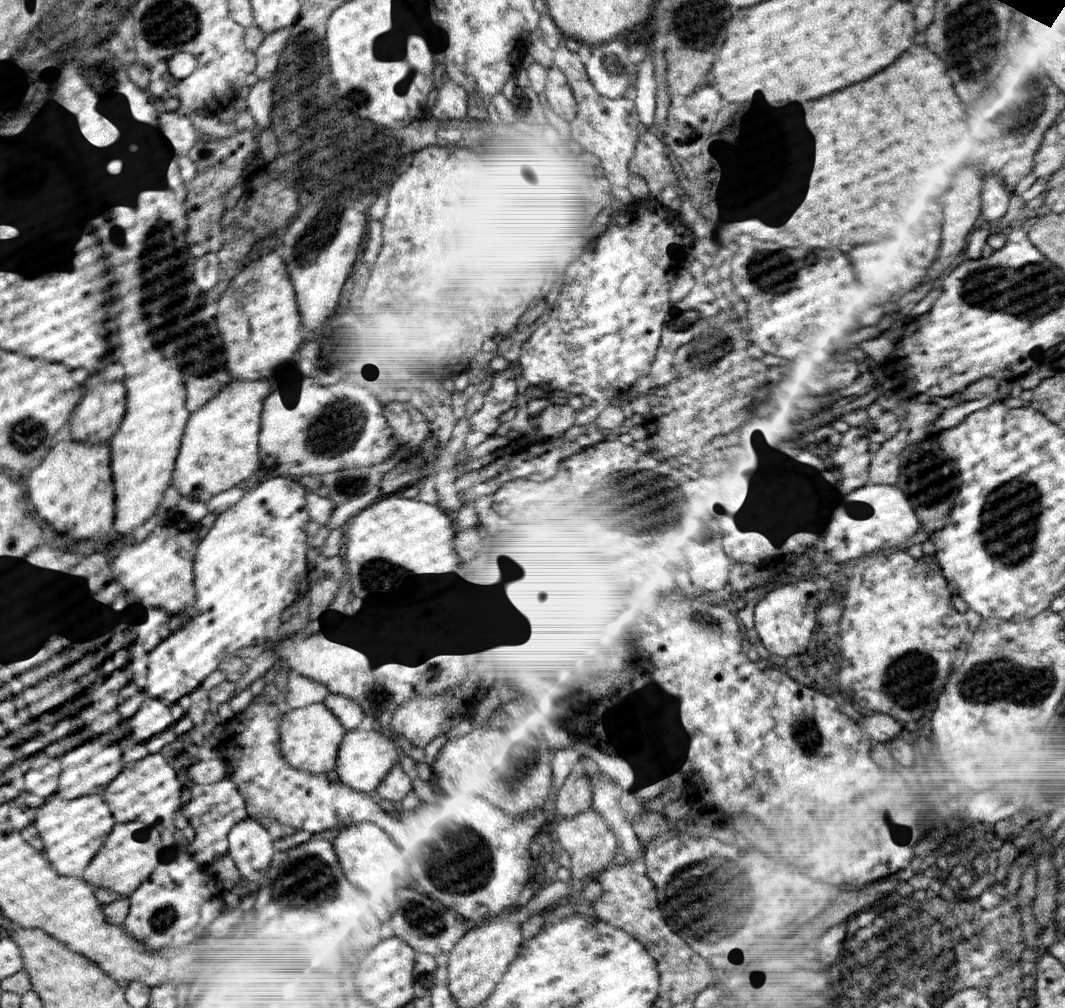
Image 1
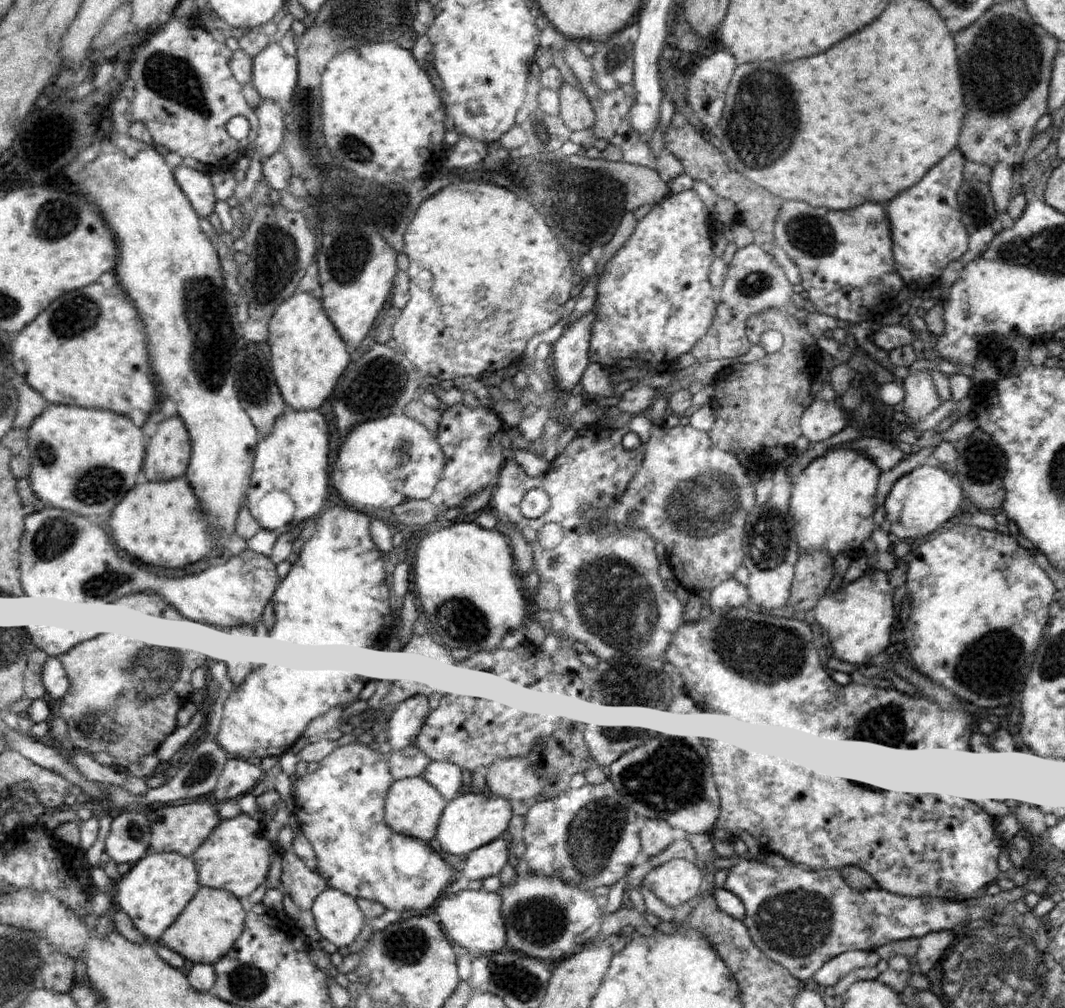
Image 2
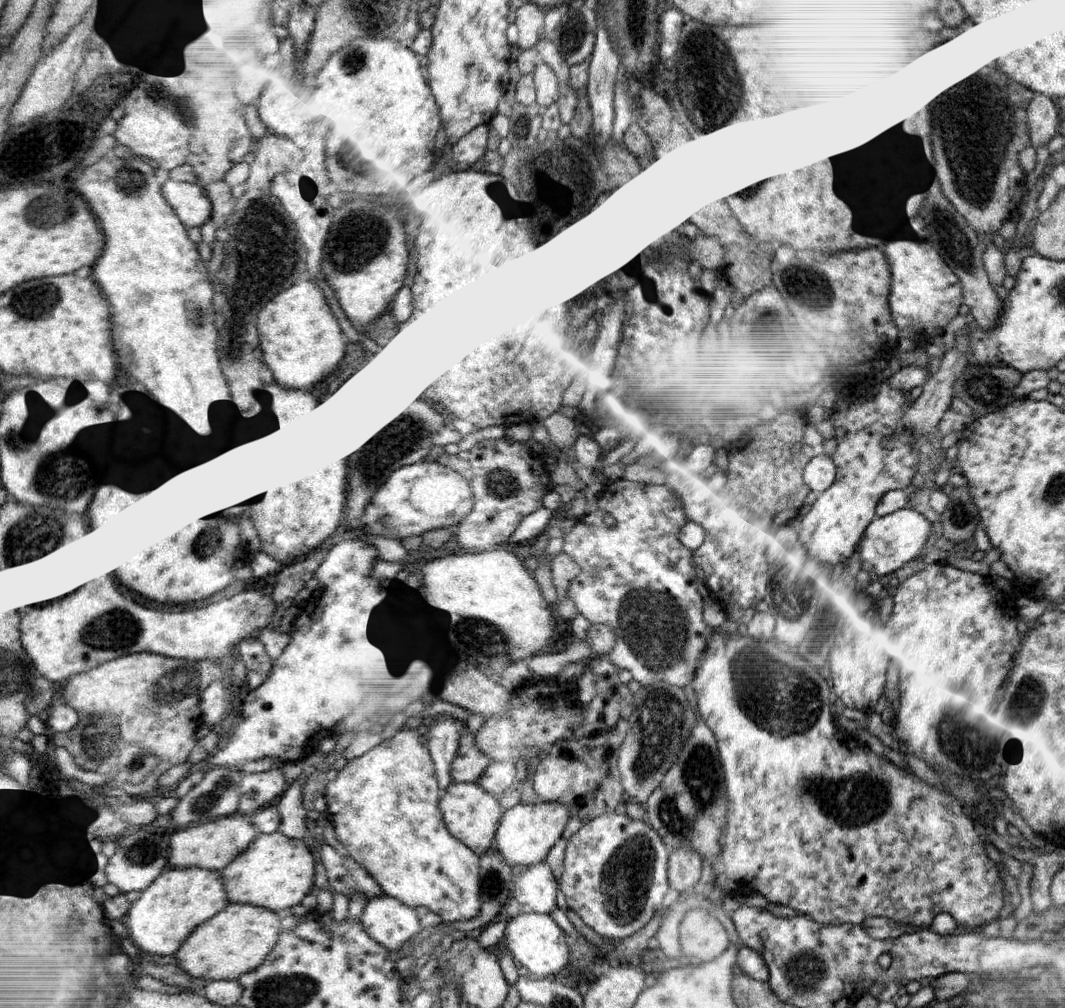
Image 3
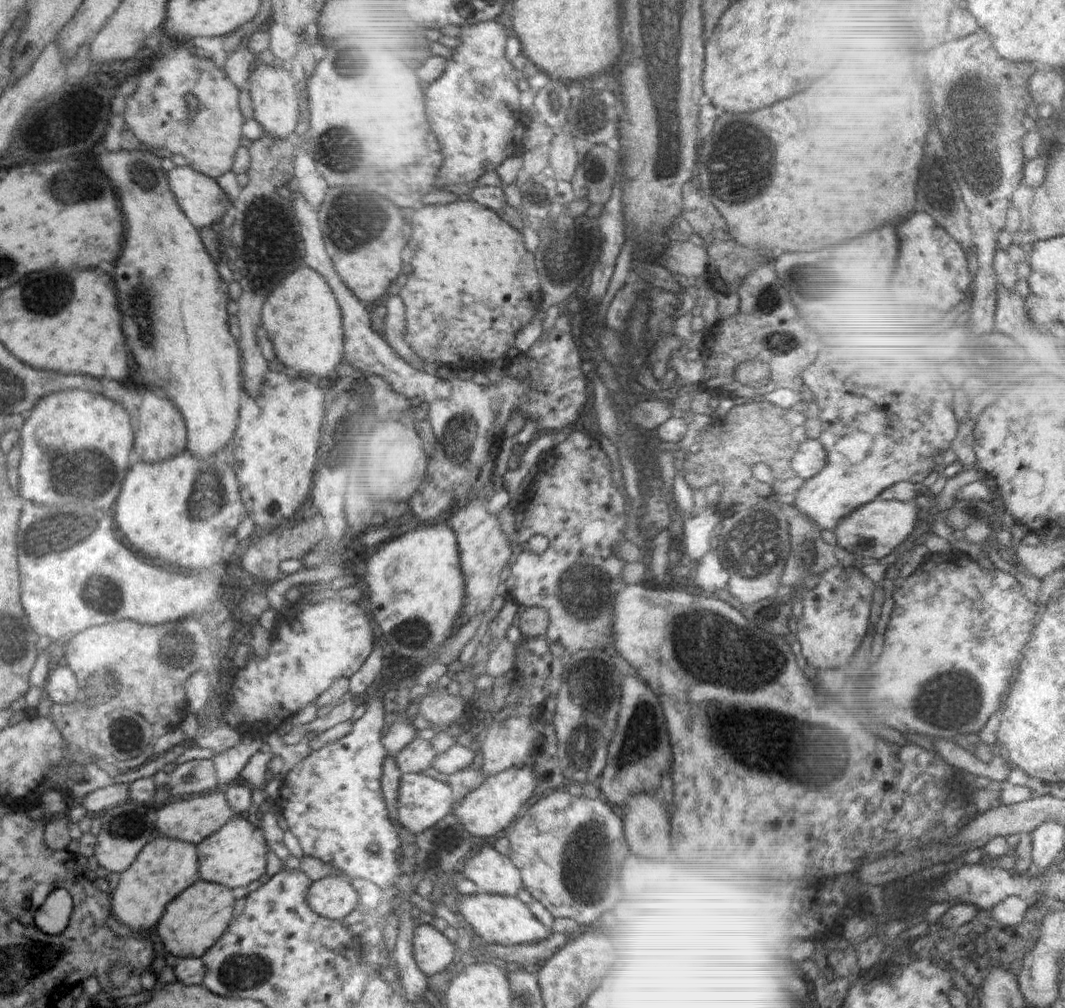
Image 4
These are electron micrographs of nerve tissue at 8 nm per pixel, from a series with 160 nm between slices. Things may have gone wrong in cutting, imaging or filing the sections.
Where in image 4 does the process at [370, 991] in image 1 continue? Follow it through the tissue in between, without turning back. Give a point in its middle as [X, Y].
[482, 997]

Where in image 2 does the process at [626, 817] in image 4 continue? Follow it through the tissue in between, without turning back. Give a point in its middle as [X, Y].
[658, 836]

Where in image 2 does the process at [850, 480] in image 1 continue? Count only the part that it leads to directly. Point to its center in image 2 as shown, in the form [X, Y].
[921, 401]

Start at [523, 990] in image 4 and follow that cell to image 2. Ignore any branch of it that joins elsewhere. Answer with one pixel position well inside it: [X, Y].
[521, 982]

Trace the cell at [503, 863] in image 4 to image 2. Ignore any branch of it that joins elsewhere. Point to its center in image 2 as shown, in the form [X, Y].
[489, 860]

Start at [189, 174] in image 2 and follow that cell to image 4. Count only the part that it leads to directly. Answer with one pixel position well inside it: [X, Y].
[202, 197]

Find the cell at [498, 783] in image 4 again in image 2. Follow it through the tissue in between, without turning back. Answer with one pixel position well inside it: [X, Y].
[468, 822]

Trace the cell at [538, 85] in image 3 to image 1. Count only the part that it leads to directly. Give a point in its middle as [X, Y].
[560, 97]

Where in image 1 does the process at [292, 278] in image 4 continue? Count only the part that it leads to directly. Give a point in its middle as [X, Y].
[257, 314]

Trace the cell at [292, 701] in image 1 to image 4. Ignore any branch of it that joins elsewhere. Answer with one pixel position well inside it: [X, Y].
[418, 756]

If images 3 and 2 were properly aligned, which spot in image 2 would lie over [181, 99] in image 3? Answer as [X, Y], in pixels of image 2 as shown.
[188, 83]

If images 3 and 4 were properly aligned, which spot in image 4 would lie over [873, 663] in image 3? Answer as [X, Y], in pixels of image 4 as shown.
[854, 631]

